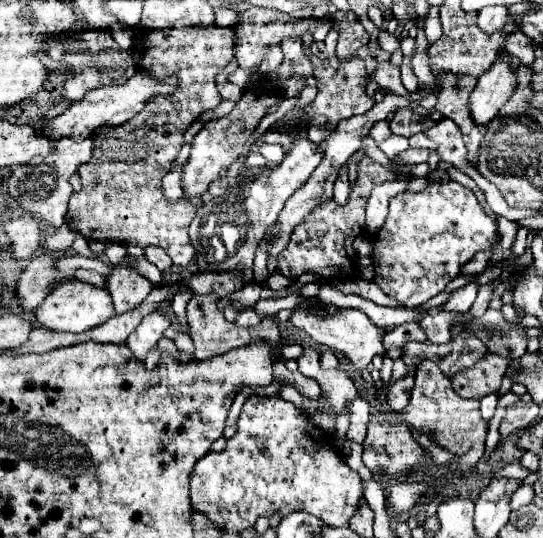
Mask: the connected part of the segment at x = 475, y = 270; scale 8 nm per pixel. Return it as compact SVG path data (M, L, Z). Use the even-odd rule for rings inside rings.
M483 252L483 254L477 254L471 262L467 263L467 266L463 266L461 269L461 275L468 274L479 274L479 272L483 272L483 266L487 266L487 258L491 256L491 252L487 254L487 252Z

